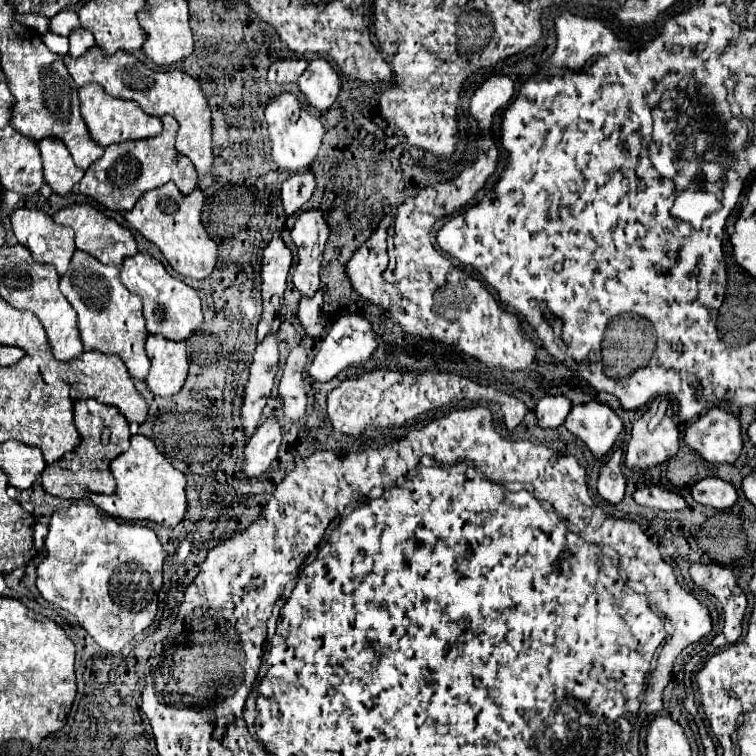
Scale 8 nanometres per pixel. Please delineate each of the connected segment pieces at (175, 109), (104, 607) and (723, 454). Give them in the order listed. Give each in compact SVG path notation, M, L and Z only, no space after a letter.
M98 46L90 48L82 58L70 58L66 56L66 66L70 76L74 78L76 86L84 86L90 82L100 84L110 96L134 100L140 104L140 108L150 116L164 116L170 114L178 120L180 132L176 136L176 150L190 158L190 162L196 166L196 172L200 176L208 174L212 170L214 154L212 154L212 118L210 118L210 106L208 98L204 96L200 84L188 76L182 70L168 70L168 72L156 72L146 68L134 54L114 54L112 58L104 56Z
M72 502L68 508L56 510L50 520L50 532L44 542L46 558L38 564L38 592L44 600L68 610L82 628L108 652L120 652L128 642L154 624L158 610L158 592L162 590L164 550L148 526L140 522L124 522L104 514L98 506Z
M714 406L696 422L688 424L684 442L712 464L734 464L742 450L740 420L724 408Z

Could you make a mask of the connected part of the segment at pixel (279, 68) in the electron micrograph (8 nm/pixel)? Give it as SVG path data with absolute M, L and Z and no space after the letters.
M304 58L276 60L276 62L272 62L272 66L268 70L268 82L274 82L274 84L296 82L300 78L300 74L306 70L306 66L308 66L308 62Z

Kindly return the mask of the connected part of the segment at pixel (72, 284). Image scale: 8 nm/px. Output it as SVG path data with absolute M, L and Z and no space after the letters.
M76 250L68 272L60 278L60 292L78 312L78 328L84 342L84 350L98 350L102 354L116 354L126 364L132 378L144 380L150 370L144 344L148 332L140 310L140 298L128 292L120 282L120 270L92 258L88 252Z

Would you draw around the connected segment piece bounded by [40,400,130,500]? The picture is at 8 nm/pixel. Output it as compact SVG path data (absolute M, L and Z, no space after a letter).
M78 400L74 402L74 424L82 436L82 446L72 454L66 454L62 460L46 466L40 478L44 490L64 500L80 500L90 494L112 494L116 482L110 474L110 460L126 452L130 446L130 426L126 418L116 408L104 406L96 400Z

